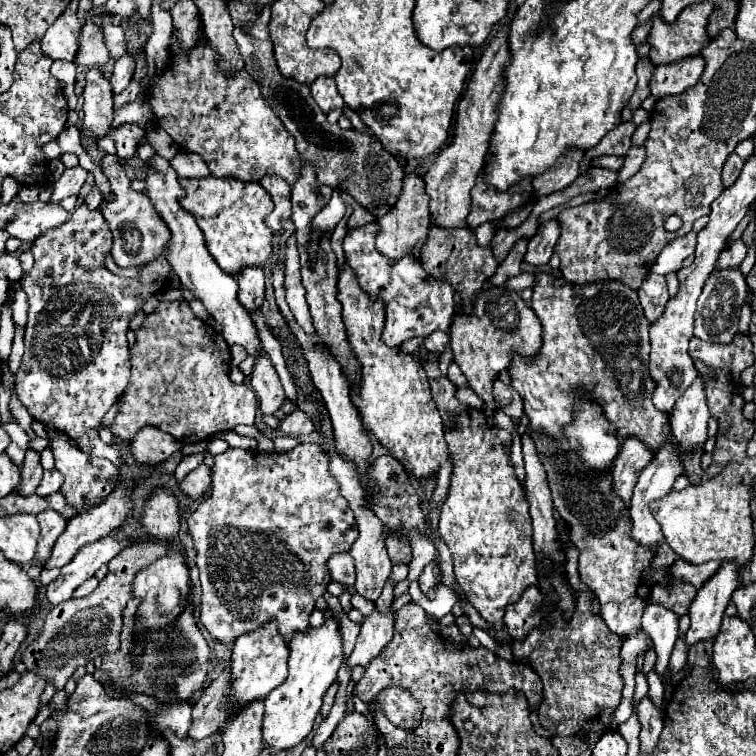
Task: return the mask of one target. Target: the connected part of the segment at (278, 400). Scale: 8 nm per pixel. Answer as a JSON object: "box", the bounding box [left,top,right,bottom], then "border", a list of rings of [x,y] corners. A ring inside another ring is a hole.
{"box":[250,354,286,414],"border":[[[266,354],[256,358],[250,382],[256,392],[258,408],[262,414],[274,414],[284,404],[286,394],[284,394],[282,382],[280,382],[280,378],[278,378],[278,374]]]}

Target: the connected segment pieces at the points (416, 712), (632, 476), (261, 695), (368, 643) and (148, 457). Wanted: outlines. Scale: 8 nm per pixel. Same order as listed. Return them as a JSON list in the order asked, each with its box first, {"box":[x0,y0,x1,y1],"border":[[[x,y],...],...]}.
[{"box":[370,688,422,728],"border":[[[386,688],[378,694],[378,704],[370,704],[370,708],[382,708],[388,720],[398,728],[416,728],[422,720],[422,704],[414,700],[406,688]]]},{"box":[612,438,654,504],"border":[[[628,438],[624,440],[612,468],[612,480],[614,480],[614,492],[630,504],[632,490],[636,486],[636,480],[642,472],[642,468],[654,458],[654,454],[638,440],[638,438]]]},{"box":[216,622,288,734],"border":[[[274,622],[264,624],[262,628],[248,632],[236,640],[236,646],[232,650],[232,674],[230,674],[230,690],[228,696],[222,700],[220,708],[226,712],[226,720],[216,728],[216,734],[222,734],[222,728],[226,728],[228,720],[242,708],[246,708],[250,702],[264,700],[278,684],[286,680],[286,660],[288,660],[288,644],[278,634],[278,628]]]},{"box":[348,610,394,668],"border":[[[374,610],[370,616],[364,618],[360,626],[360,636],[352,656],[348,658],[348,664],[354,668],[358,664],[364,666],[370,660],[374,660],[382,652],[382,648],[392,640],[392,634],[394,634],[394,610],[388,614]]]},{"box":[132,428,180,466],"border":[[[142,428],[132,440],[132,456],[146,466],[158,466],[166,462],[180,444],[158,428]]]}]

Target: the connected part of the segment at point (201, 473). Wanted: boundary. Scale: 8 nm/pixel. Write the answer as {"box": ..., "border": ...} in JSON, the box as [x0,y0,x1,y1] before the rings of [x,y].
{"box":[180,464,210,500],"border":[[[200,464],[194,472],[190,472],[182,482],[180,482],[180,490],[184,496],[188,496],[190,500],[198,500],[202,498],[210,488],[210,468],[206,464]]]}

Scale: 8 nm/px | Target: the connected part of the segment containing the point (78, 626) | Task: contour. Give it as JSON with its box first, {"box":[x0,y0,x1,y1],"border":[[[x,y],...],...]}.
{"box":[22,540,166,690],"border":[[[156,540],[136,542],[134,546],[120,552],[114,560],[110,560],[110,570],[106,578],[98,584],[98,588],[80,598],[80,600],[66,600],[54,606],[46,614],[46,622],[38,638],[32,646],[26,648],[22,654],[22,662],[26,664],[28,672],[42,676],[46,682],[54,682],[56,690],[62,690],[66,680],[74,674],[78,666],[86,666],[88,660],[94,660],[100,654],[114,652],[120,646],[120,630],[122,630],[122,610],[126,602],[132,598],[132,582],[134,576],[150,566],[158,556],[166,556],[166,544],[158,544]]]}

